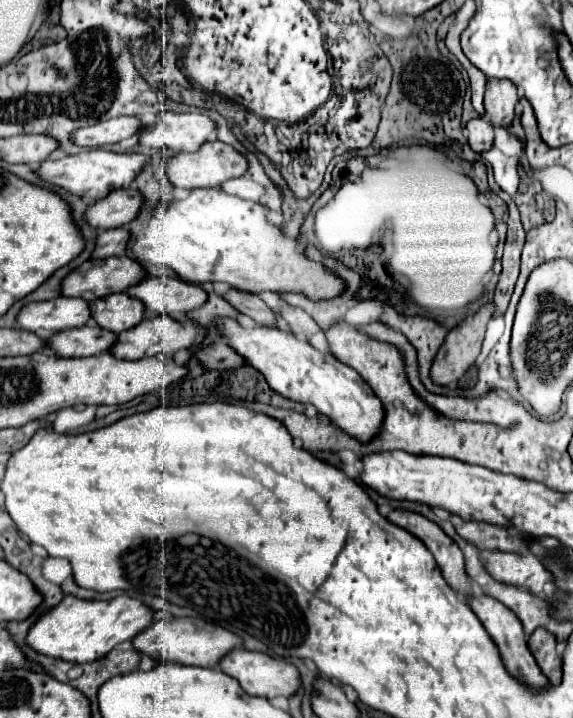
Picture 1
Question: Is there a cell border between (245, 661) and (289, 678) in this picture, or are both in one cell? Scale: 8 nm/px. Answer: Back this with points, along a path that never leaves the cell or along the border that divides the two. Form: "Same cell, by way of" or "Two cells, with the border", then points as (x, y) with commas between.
Same cell, by way of (249, 657)

